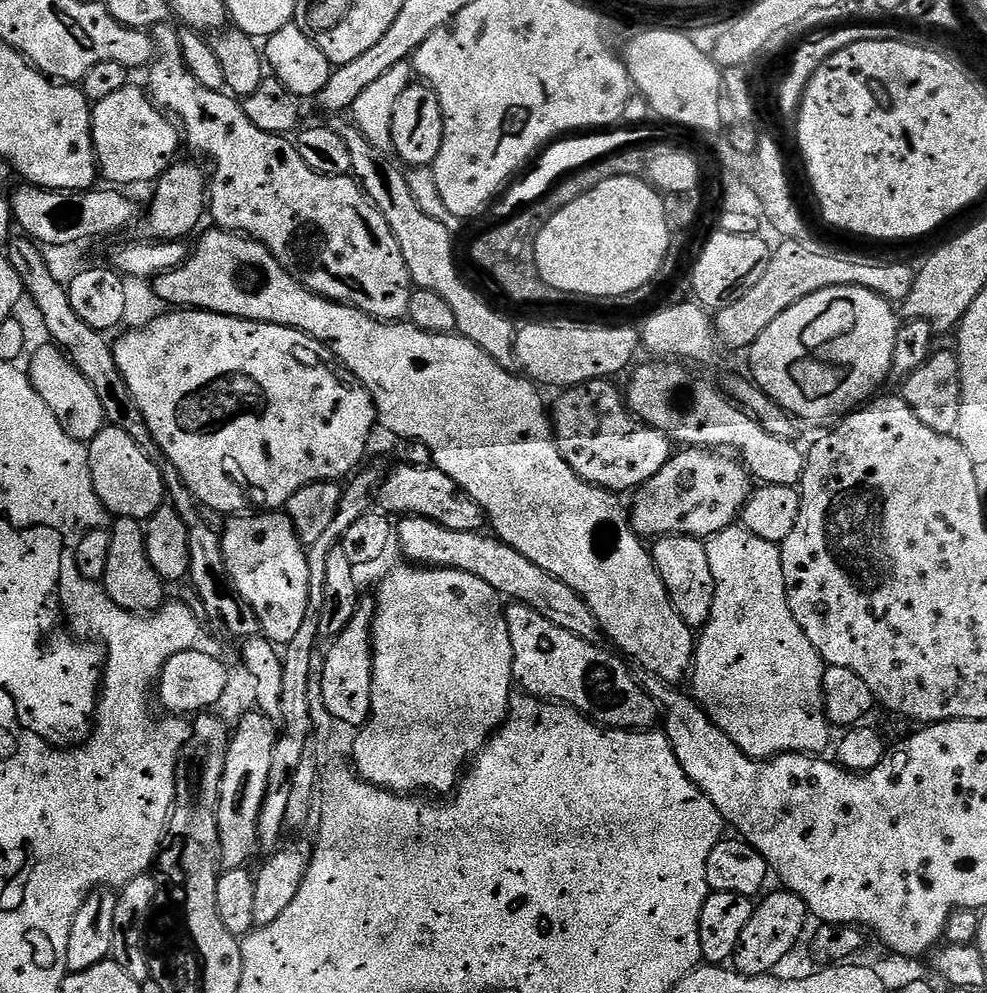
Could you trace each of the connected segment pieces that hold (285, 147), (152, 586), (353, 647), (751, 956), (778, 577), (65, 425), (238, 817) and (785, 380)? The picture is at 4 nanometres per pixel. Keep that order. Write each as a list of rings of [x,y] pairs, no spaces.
[[[163,23],[154,29],[154,59],[147,69],[146,88],[157,108],[173,117],[180,116],[179,123],[185,137],[204,136],[204,152],[216,167],[210,172],[206,197],[210,220],[212,216],[216,223],[213,225],[264,244],[299,284],[327,300],[350,304],[375,320],[403,321],[408,315],[414,291],[412,275],[406,266],[406,258],[402,258],[394,230],[390,230],[386,218],[382,218],[380,211],[372,205],[359,180],[351,175],[327,176],[310,170],[310,166],[302,162],[291,139],[258,130],[258,126],[246,118],[243,103],[227,91],[206,90],[206,86],[202,86],[202,82],[198,82],[196,75],[188,69],[182,40],[176,37],[174,29],[168,27],[167,23]]]
[[[138,520],[115,521],[110,531],[110,558],[106,561],[106,574],[102,581],[104,593],[113,600],[119,608],[125,608],[128,612],[137,614],[151,614],[165,603],[165,581],[150,566],[150,558],[146,554],[146,542],[144,541],[144,524]]]
[[[372,598],[361,599],[356,607],[350,626],[338,634],[338,638],[327,645],[324,652],[325,670],[322,673],[322,697],[335,723],[368,723],[372,709],[372,620],[376,617],[376,602]]]
[[[769,891],[753,907],[750,922],[746,922],[746,930],[742,930],[742,938],[736,947],[734,968],[743,976],[766,976],[771,974],[774,966],[790,950],[794,950],[800,940],[800,935],[803,933],[803,927],[806,926],[810,915],[806,902],[802,902],[802,898],[798,898],[792,892],[779,891],[772,893]]]
[[[733,526],[707,537],[706,558],[710,558],[710,570],[714,570],[714,610],[694,644],[690,692],[745,756],[770,760],[786,752],[820,754],[828,743],[833,743],[828,720],[840,730],[867,721],[864,719],[874,709],[870,686],[854,670],[826,667],[802,626],[798,626],[786,598],[779,547],[758,538],[749,528]]]
[[[47,347],[38,349],[33,354],[32,361],[26,364],[26,371],[32,380],[34,390],[42,394],[42,402],[50,406],[54,418],[62,422],[62,430],[66,430],[70,438],[85,442],[93,440],[106,426],[102,401],[98,399],[96,391],[91,388],[90,382],[82,378],[80,371],[72,365],[72,361],[59,347]]]
[[[249,710],[231,733],[226,754],[226,770],[220,787],[218,802],[218,842],[220,863],[225,869],[248,868],[251,858],[258,852],[258,814],[262,814],[262,802],[266,798],[266,786],[270,782],[270,762],[278,739],[277,725],[262,713]]]
[[[838,286],[837,288],[818,290],[818,294],[810,294],[810,298],[802,298],[802,302],[794,302],[794,306],[790,306],[790,310],[786,310],[786,314],[778,314],[778,318],[774,318],[774,322],[770,322],[770,326],[766,326],[766,330],[762,330],[762,334],[753,342],[750,351],[747,353],[747,356],[749,355],[748,364],[752,367],[750,376],[766,395],[772,398],[778,406],[784,408],[792,417],[799,418],[804,422],[805,420],[828,420],[831,416],[840,418],[873,399],[878,392],[876,387],[884,379],[889,379],[897,329],[897,309],[889,301],[883,300],[882,297],[870,290],[858,286]]]

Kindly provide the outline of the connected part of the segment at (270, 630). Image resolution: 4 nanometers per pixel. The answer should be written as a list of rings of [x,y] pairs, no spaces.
[[[260,510],[255,514],[236,514],[225,528],[220,541],[226,554],[226,568],[232,586],[258,614],[260,632],[273,644],[283,646],[294,638],[306,618],[310,590],[310,566],[306,545],[301,542],[292,519],[280,510]]]

